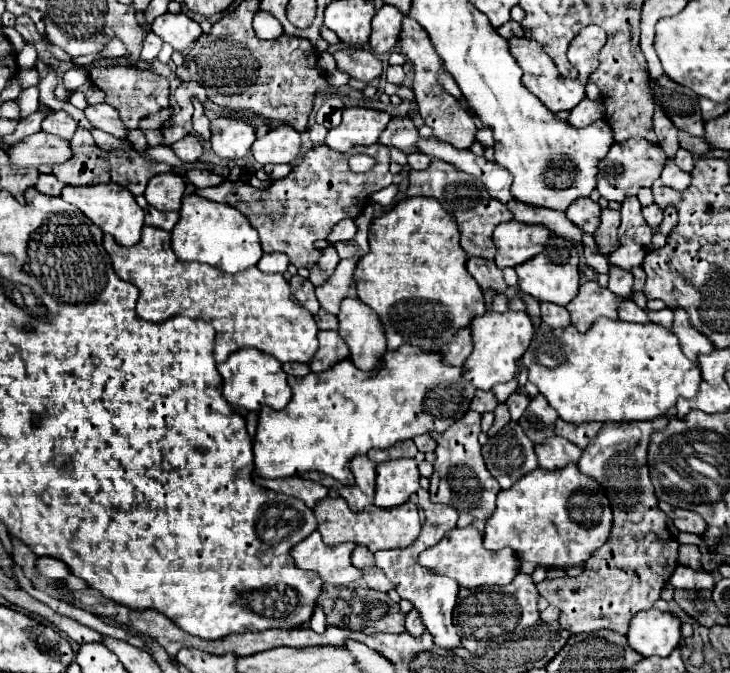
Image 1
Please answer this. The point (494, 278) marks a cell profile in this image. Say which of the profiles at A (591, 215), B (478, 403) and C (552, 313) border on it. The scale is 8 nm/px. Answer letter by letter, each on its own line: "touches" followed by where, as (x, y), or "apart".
A: apart
B: apart
C: apart

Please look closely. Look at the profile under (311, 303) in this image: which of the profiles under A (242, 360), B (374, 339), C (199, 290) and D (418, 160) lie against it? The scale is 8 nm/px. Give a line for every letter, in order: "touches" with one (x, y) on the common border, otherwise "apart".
A: apart
B: apart
C: touches (301, 302)
D: apart

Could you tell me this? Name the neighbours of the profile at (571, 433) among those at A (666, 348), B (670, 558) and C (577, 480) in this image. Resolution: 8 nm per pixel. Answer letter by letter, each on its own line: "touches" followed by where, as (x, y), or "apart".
A: touches (581, 424)
B: touches (595, 438)
C: apart

